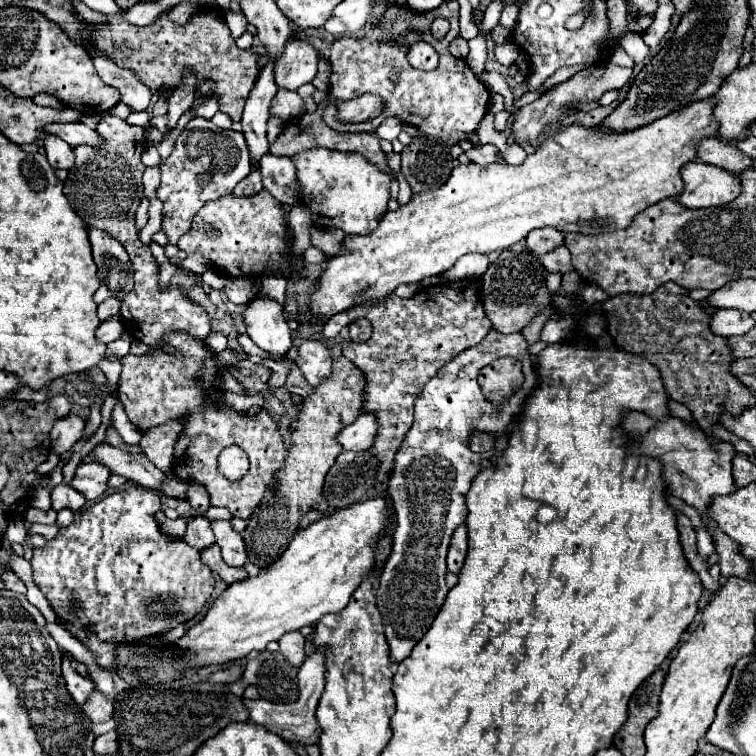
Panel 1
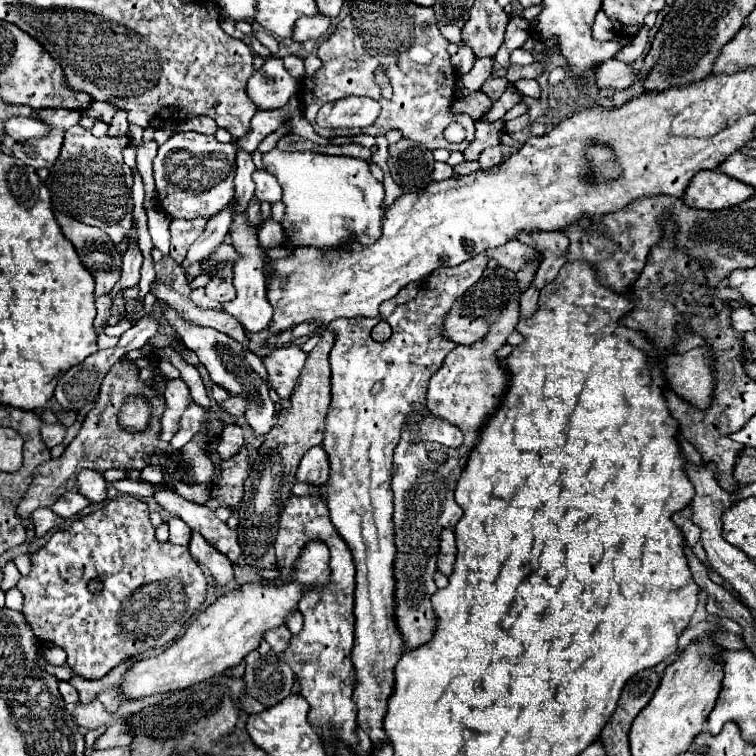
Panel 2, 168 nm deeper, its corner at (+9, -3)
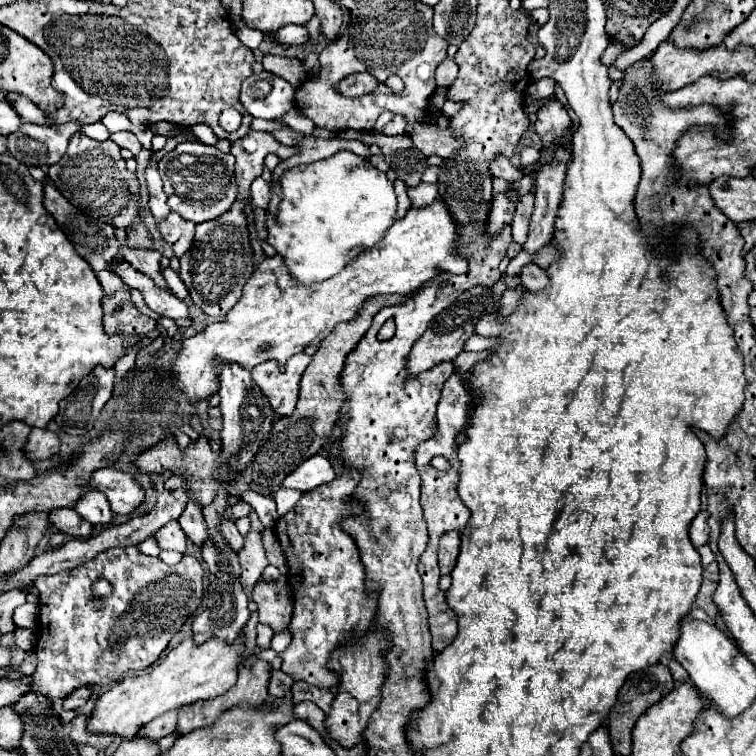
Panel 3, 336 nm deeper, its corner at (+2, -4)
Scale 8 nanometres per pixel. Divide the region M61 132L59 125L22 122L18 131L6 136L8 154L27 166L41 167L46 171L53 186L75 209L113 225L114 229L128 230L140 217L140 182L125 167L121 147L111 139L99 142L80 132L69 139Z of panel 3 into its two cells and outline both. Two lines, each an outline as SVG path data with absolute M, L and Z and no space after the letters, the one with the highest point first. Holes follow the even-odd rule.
M22 122L22 125L18 126L18 131L6 136L8 154L27 166L41 167L46 171L49 166L58 163L68 149L70 139L61 132L59 125L34 125Z
M80 132L72 135L64 157L48 167L46 173L53 186L75 207L97 221L113 225L114 229L128 230L138 221L139 184L137 176L127 169L126 160L121 156L121 147L106 139L99 142Z

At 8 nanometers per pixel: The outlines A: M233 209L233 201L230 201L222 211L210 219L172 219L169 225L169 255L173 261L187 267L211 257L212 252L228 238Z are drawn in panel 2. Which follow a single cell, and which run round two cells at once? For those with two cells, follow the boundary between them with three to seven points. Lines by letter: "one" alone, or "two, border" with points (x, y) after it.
A: two, border (207, 219), (200, 235), (188, 247), (183, 263)

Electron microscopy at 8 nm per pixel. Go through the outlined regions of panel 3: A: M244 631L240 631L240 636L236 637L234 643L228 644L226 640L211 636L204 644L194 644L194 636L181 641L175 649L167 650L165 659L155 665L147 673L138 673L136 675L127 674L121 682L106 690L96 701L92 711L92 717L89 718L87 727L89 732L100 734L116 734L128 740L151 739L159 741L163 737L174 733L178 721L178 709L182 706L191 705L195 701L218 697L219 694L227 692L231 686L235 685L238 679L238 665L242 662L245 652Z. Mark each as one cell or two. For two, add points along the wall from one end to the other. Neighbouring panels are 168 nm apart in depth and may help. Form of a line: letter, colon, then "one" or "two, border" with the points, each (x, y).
A: two, border (177, 710), (172, 709), (159, 714), (145, 723), (135, 733), (134, 737)

